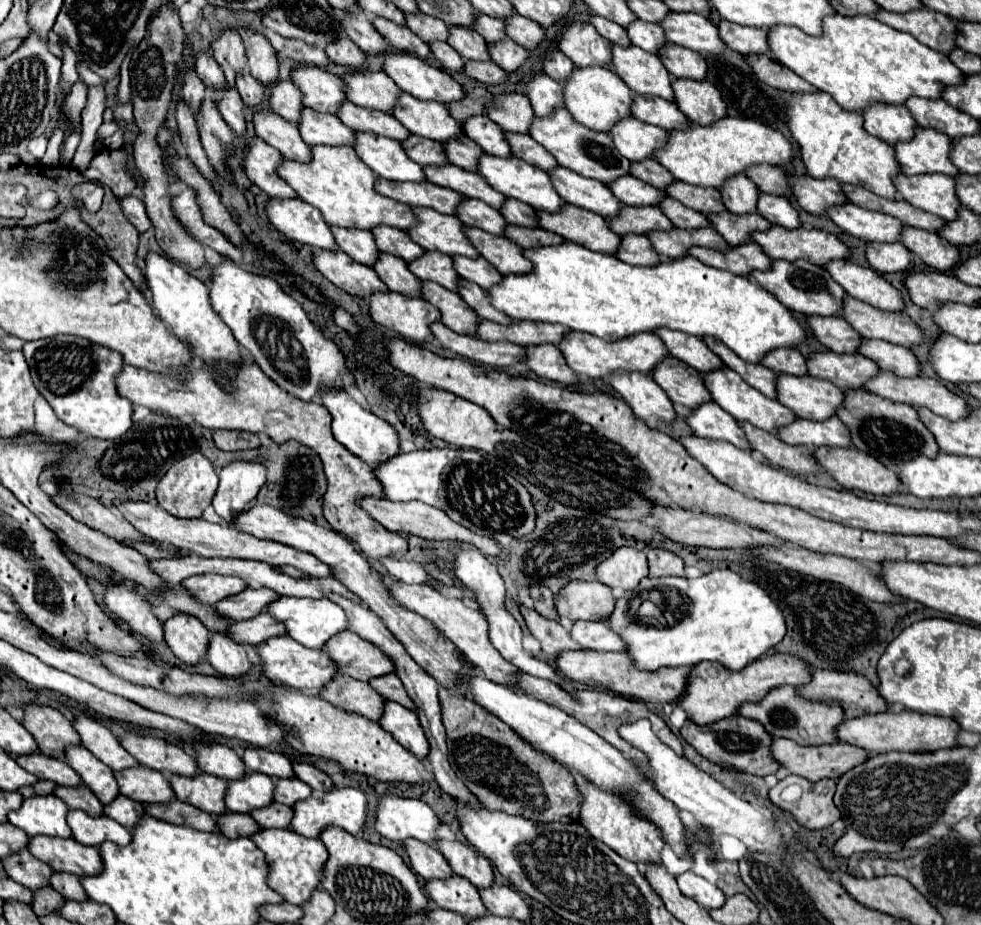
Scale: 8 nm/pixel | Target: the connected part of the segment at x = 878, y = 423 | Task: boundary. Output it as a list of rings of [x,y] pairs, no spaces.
[[[863,388],[845,390],[845,400],[841,408],[837,408],[837,416],[849,428],[853,446],[861,452],[877,456],[877,460],[889,466],[889,460],[911,460],[915,456],[937,454],[937,444],[933,442],[933,434],[925,430],[923,422],[917,418],[917,410],[909,404],[899,404],[881,396],[875,396]]]

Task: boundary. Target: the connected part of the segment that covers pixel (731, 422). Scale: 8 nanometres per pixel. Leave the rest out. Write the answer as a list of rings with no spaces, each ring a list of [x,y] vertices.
[[[705,402],[691,410],[691,414],[685,420],[695,436],[701,438],[717,438],[735,444],[737,448],[749,448],[749,442],[745,438],[745,432],[739,428],[737,420],[727,414],[721,406],[715,402]]]

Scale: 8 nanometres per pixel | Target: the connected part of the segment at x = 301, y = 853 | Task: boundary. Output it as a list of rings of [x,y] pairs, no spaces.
[[[261,828],[257,834],[251,834],[251,840],[265,854],[265,862],[269,866],[267,884],[291,904],[301,906],[305,900],[309,900],[309,894],[321,882],[321,870],[327,858],[323,842],[317,838],[305,838],[289,828]]]

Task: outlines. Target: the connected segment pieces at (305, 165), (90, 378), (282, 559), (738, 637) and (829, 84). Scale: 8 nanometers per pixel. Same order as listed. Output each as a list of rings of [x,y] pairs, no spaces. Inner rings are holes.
[[[309,146],[311,160],[309,162],[295,162],[285,160],[277,166],[277,174],[295,190],[297,198],[311,204],[321,212],[327,224],[341,226],[341,228],[365,228],[371,230],[373,226],[385,224],[401,230],[409,230],[417,224],[411,208],[397,200],[385,198],[375,192],[375,174],[365,166],[353,148],[349,146]]]
[[[55,336],[27,342],[23,354],[37,390],[65,424],[99,438],[117,438],[131,428],[133,404],[119,396],[115,382],[115,376],[123,368],[119,352],[79,336]]]
[[[115,500],[111,504],[129,524],[133,524],[137,530],[141,530],[141,534],[149,540],[157,540],[157,542],[169,542],[173,546],[181,546],[183,550],[189,550],[191,554],[197,556],[205,556],[205,558],[245,558],[245,560],[259,560],[259,562],[267,562],[273,566],[295,566],[299,570],[305,570],[305,574],[313,576],[313,578],[325,578],[331,576],[331,570],[327,566],[323,566],[323,562],[319,562],[319,558],[313,558],[313,554],[305,554],[301,550],[293,550],[285,544],[279,542],[269,542],[269,540],[261,540],[255,538],[247,532],[237,530],[235,526],[229,524],[215,524],[215,522],[207,522],[207,520],[183,520],[177,518],[169,512],[165,512],[159,506],[151,506],[147,502],[141,500]]]
[[[713,570],[697,580],[689,578],[657,578],[657,588],[677,588],[689,600],[689,616],[671,628],[655,628],[635,622],[629,616],[629,602],[617,600],[615,614],[607,620],[617,634],[629,644],[629,656],[641,670],[657,670],[661,666],[695,666],[697,662],[721,662],[729,670],[743,670],[767,650],[775,648],[785,632],[785,616],[777,602],[759,584],[741,578],[733,570]]]
[[[835,12],[825,16],[821,38],[809,36],[797,26],[771,26],[767,44],[771,58],[791,68],[817,90],[827,92],[845,110],[855,112],[863,112],[871,102],[905,104],[909,96],[939,98],[945,86],[963,82],[963,72],[945,54],[865,14],[843,16]]]

